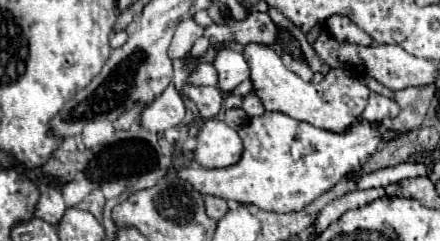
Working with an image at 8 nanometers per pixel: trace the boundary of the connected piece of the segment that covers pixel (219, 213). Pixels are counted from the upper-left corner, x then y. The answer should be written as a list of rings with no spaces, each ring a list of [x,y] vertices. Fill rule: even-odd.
[[[205,195],[205,209],[207,209],[207,215],[211,219],[221,219],[227,211],[229,211],[229,205],[225,199],[219,199],[219,197],[211,197],[211,195]]]

